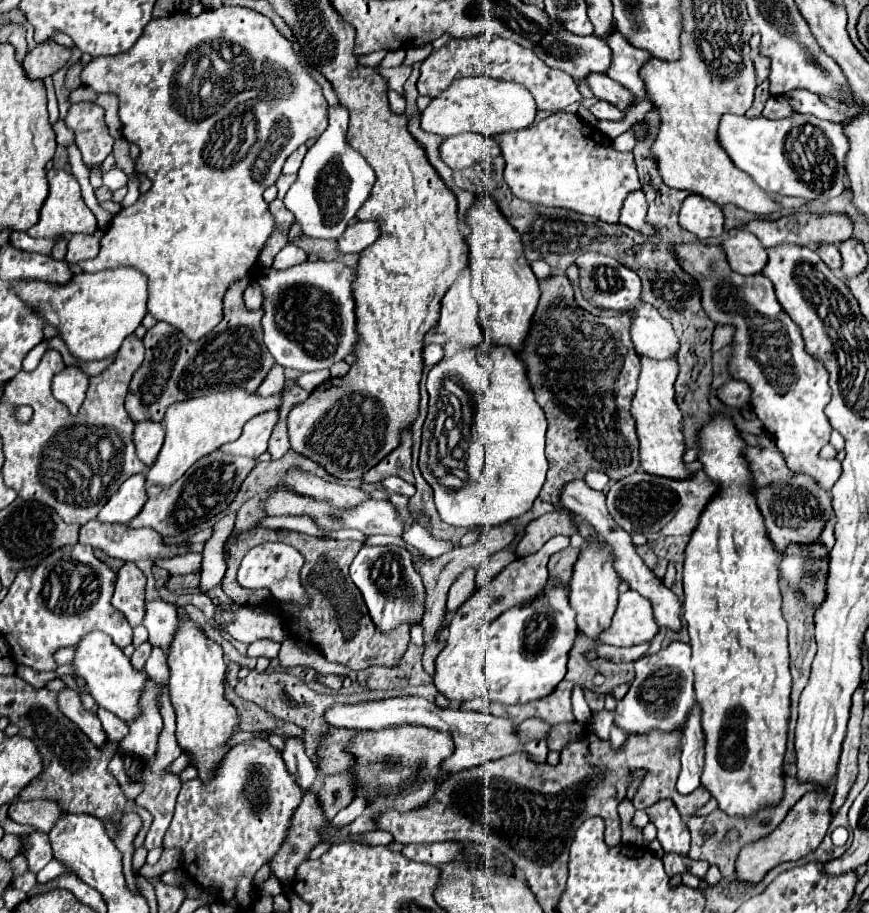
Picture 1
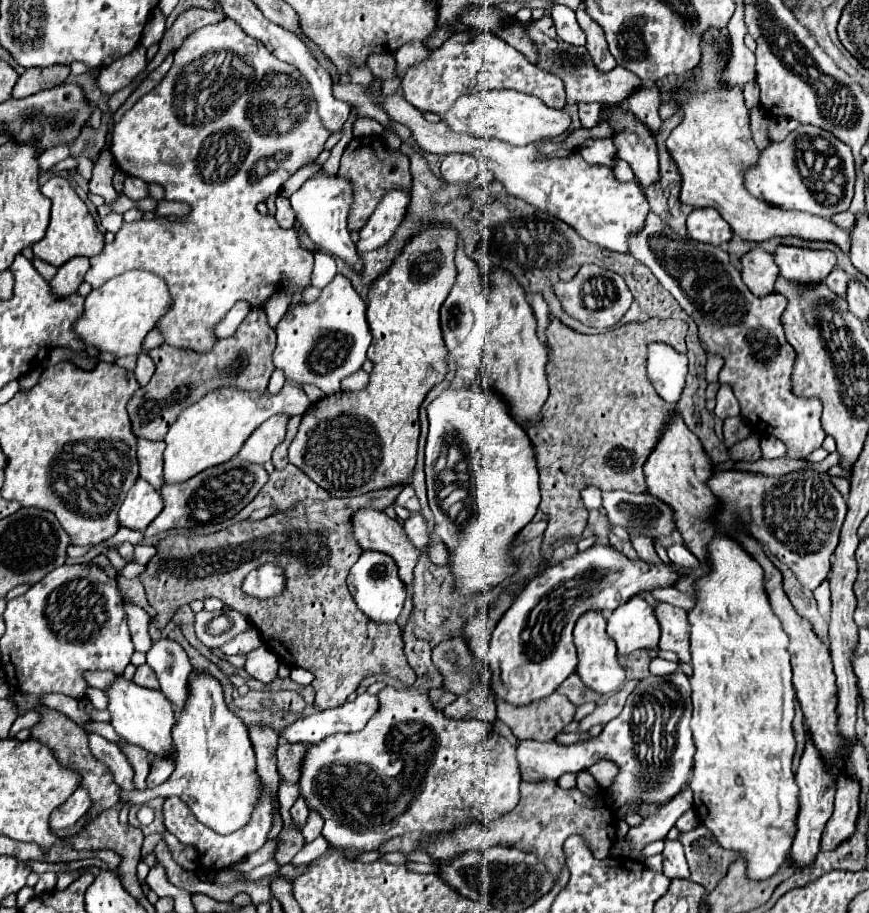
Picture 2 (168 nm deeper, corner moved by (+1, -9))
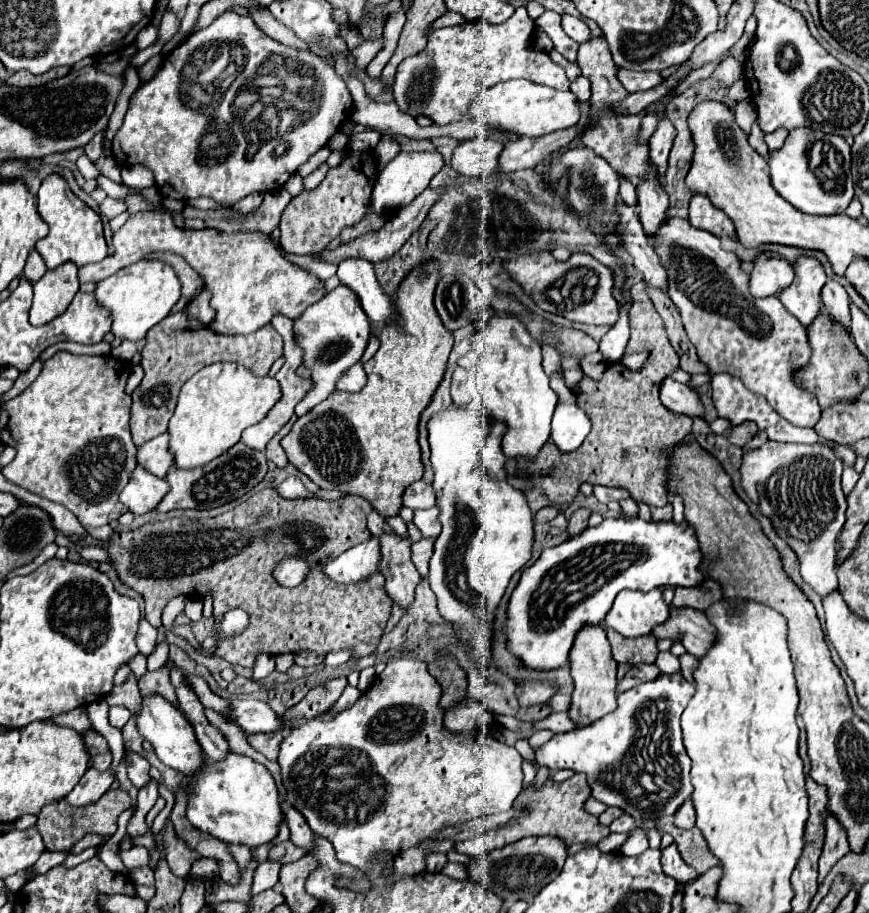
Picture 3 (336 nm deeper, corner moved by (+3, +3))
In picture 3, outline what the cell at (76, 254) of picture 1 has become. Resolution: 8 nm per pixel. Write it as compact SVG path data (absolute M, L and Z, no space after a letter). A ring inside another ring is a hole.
M65 263L59 265L57 269L47 271L33 285L33 289L35 297L33 297L33 307L29 311L29 321L33 325L43 325L53 317L61 315L69 307L69 301L79 291L77 265Z

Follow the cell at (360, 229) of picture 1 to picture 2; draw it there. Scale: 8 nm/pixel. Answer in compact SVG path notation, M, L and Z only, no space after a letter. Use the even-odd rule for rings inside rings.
M403 189L389 191L377 205L375 213L369 217L367 225L361 229L357 251L359 253L373 251L373 249L379 249L383 243L387 243L395 235L397 227L403 223L409 201L411 197L407 191Z

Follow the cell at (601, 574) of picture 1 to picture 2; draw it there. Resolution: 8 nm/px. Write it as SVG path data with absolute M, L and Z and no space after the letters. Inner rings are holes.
M585 613L575 625L575 645L579 655L577 675L583 685L595 693L611 693L625 683L625 669L617 661L615 641L605 633L605 617L601 613Z

